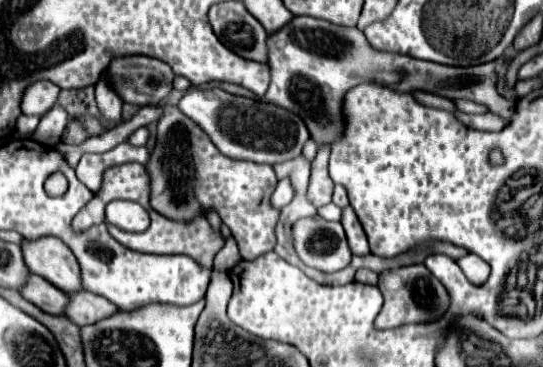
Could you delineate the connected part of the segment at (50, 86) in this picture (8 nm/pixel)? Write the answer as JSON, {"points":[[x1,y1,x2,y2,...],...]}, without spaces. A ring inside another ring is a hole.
{"points":[[35,81,31,83,25,93,23,93,23,99,21,99,21,111,25,115,45,115,45,111,49,111,57,97,59,97,59,87,51,81]]}

